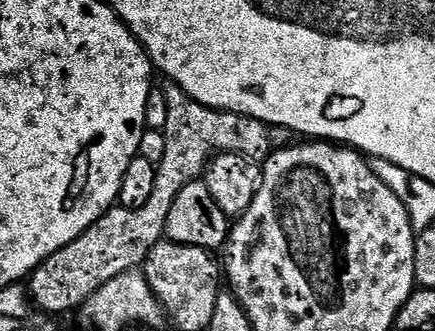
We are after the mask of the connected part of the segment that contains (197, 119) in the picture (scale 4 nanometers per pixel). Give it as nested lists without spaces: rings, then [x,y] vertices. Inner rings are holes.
[[[173,84],[167,85],[165,92],[168,120],[164,131],[164,160],[156,164],[156,188],[148,204],[135,210],[107,210],[79,238],[72,240],[72,244],[60,248],[34,269],[28,279],[28,293],[33,305],[37,309],[39,306],[44,313],[60,314],[78,304],[80,306],[93,298],[97,290],[104,288],[104,284],[122,274],[137,271],[145,263],[148,252],[152,252],[156,243],[163,241],[172,200],[176,200],[180,188],[203,177],[213,155],[219,152],[240,154],[247,160],[253,160],[257,154],[267,153],[271,131],[265,122],[227,110],[208,108]]]

